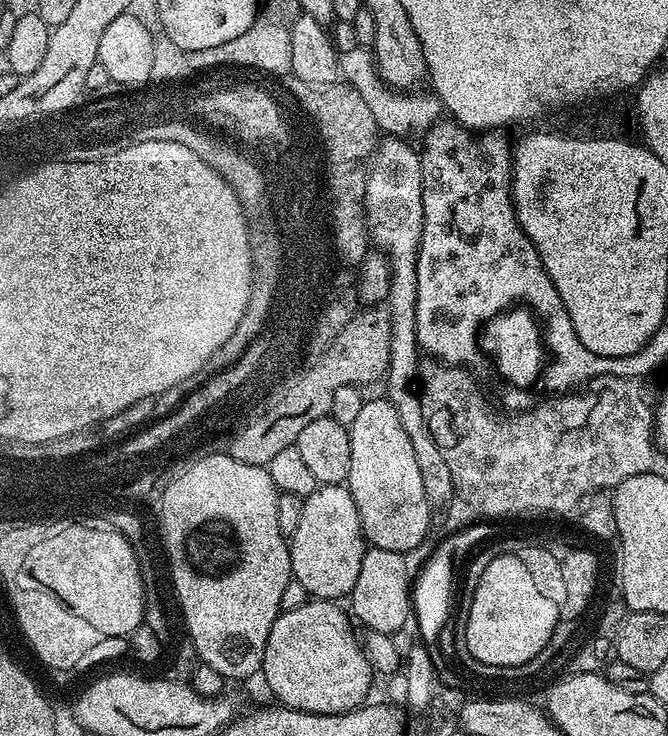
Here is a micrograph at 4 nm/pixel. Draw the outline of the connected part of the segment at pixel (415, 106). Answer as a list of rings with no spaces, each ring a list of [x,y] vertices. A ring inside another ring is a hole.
[[[358,47],[343,53],[340,56],[340,70],[343,79],[352,83],[358,94],[362,94],[366,106],[370,106],[370,114],[374,114],[377,129],[389,137],[423,137],[424,133],[441,119],[442,105],[435,95],[416,96],[420,94],[405,94],[387,87],[376,72],[376,61],[367,48]]]

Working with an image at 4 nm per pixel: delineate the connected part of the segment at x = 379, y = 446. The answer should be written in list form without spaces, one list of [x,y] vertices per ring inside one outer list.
[[[386,398],[380,400],[365,399],[362,411],[350,426],[350,470],[346,486],[352,492],[354,502],[358,506],[360,525],[364,528],[364,539],[371,547],[395,552],[410,553],[421,547],[428,536],[428,523],[434,515],[428,502],[428,495],[422,484],[422,474],[418,470],[418,462],[414,458],[414,446],[410,446],[410,438],[406,430],[402,430],[402,422],[398,418],[398,410]]]

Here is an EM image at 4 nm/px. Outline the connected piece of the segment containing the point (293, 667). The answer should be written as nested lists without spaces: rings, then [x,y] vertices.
[[[309,605],[298,610],[281,612],[271,626],[276,632],[276,652],[288,654],[290,660],[290,690],[316,690],[316,704],[344,704],[340,708],[312,708],[310,713],[346,713],[361,707],[371,693],[370,686],[374,671],[365,658],[361,647],[350,642],[349,638],[332,622],[316,614]]]

